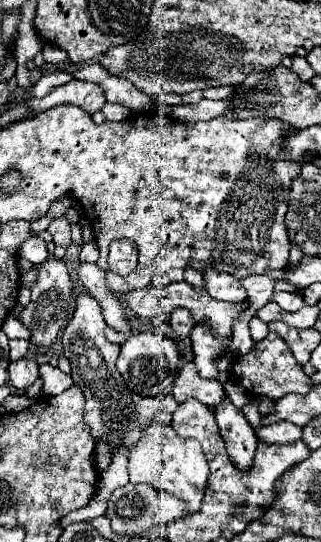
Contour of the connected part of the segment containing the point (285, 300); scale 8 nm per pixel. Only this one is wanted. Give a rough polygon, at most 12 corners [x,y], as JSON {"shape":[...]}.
{"shape":[[280,292],[274,300],[288,312],[304,306],[302,294]]}

